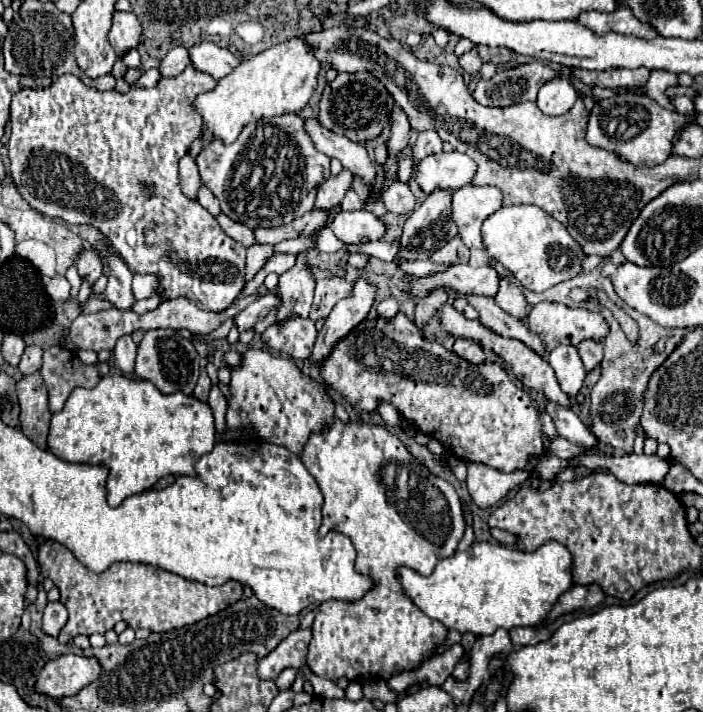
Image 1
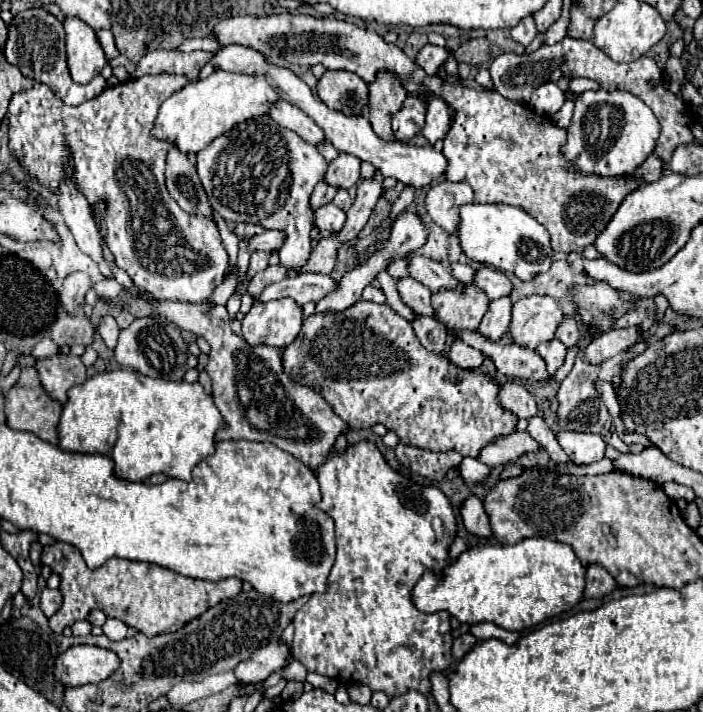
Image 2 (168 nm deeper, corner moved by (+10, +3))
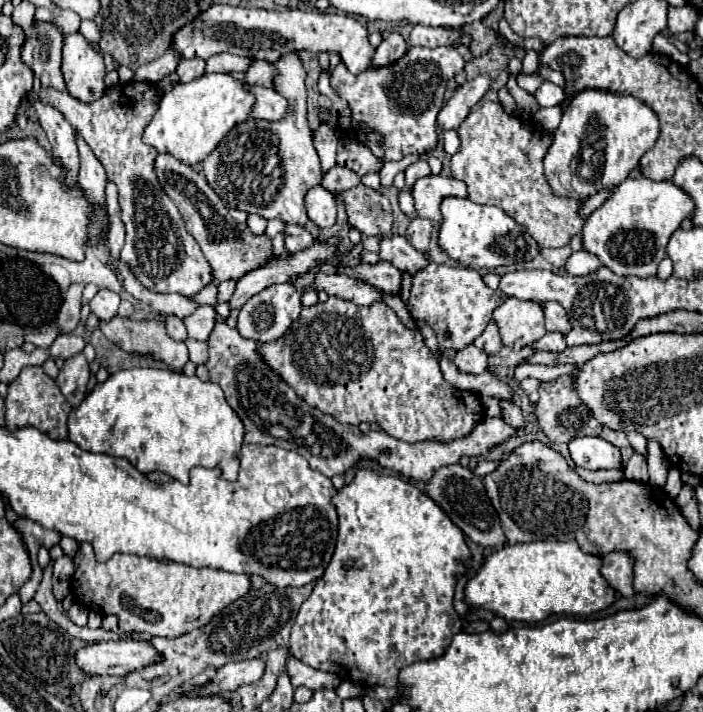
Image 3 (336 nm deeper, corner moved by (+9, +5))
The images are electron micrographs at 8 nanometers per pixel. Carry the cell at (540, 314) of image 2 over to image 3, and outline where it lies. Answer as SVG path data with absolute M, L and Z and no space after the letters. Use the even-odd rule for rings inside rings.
M508 297L496 307L492 319L498 323L502 343L512 349L532 345L542 335L546 335L542 305L534 301Z

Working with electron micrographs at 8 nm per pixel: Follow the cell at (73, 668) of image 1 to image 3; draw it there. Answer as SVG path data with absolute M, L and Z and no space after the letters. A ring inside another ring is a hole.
M100 641L78 649L76 663L86 675L128 675L130 671L142 669L160 655L148 641Z

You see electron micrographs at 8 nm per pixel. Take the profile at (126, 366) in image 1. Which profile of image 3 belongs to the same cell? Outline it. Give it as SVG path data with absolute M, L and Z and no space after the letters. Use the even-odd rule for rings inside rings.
M100 289L98 295L90 301L90 307L92 307L92 313L108 323L112 317L116 317L118 313L118 305L120 305L120 295L118 293L112 293L108 289Z

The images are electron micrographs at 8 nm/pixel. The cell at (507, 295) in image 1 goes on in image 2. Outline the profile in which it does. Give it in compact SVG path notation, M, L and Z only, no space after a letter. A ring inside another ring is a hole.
M509 297L491 301L491 305L479 325L479 333L491 341L499 341L509 327L509 317L511 317L511 299Z

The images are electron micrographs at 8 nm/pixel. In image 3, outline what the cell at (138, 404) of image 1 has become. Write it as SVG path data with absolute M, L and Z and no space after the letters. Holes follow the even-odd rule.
M134 367L112 373L104 383L98 383L68 417L68 439L80 449L124 457L142 473L160 471L180 483L188 483L188 471L192 467L212 469L218 465L222 467L222 477L228 481L238 479L238 459L234 459L234 455L242 445L242 437L244 425L226 403L220 385L212 381L202 383L198 377L186 377L170 369Z

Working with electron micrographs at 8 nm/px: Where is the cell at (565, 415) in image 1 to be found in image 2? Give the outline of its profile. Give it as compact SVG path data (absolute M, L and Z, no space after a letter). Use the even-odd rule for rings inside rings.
M559 431L557 441L575 465L589 465L605 457L605 441L595 433L569 433Z

